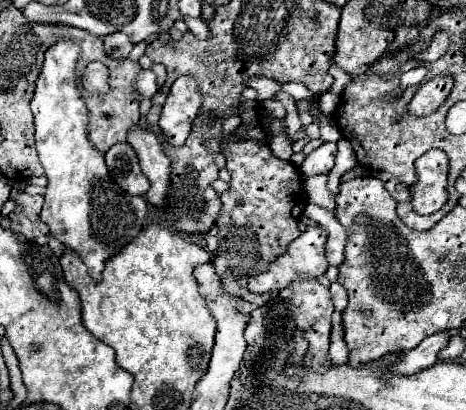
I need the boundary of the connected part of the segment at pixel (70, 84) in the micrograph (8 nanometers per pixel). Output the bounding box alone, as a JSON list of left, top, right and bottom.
[32,39,148,279]

